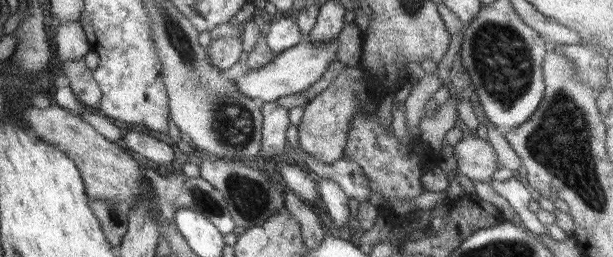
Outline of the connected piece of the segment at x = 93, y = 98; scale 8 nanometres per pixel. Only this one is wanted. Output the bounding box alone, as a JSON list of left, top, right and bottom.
[61,58,101,110]

